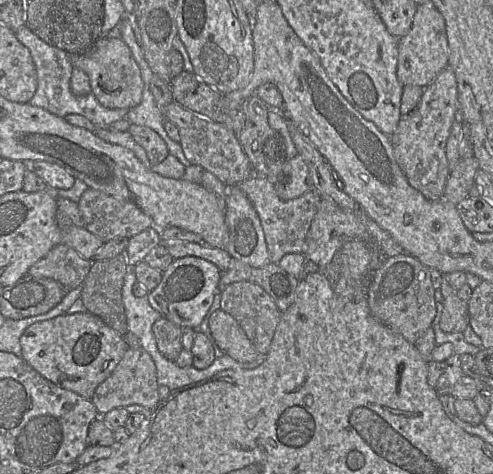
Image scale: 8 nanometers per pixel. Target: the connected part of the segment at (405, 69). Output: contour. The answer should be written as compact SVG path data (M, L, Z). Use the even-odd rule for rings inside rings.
M431 1L417 5L410 31L398 38L397 78L403 86L425 88L448 66L449 47L445 19Z

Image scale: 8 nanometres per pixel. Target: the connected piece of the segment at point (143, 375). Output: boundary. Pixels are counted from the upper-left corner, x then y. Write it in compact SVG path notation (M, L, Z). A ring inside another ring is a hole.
M128 348L111 374L100 383L91 398L100 416L116 407L138 404L153 408L160 400L156 365L152 357L142 348Z

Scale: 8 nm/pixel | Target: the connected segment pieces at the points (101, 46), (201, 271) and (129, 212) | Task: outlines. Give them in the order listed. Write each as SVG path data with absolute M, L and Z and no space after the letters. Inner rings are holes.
M102 38L83 54L71 55L74 68L81 69L89 78L91 91L104 107L110 109L131 109L142 99L144 83L140 68L128 45L119 38Z
M186 256L174 259L163 272L158 286L148 292L149 304L163 318L181 328L197 329L213 303L221 273L217 266L203 258Z
M89 187L77 204L82 226L104 243L116 237L131 238L153 226L151 217L136 204Z

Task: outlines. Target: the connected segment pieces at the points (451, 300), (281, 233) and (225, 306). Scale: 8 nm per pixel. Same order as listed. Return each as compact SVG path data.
M443 275L440 290L444 297L440 329L446 333L463 333L469 325L467 302L458 297L457 291L449 284L445 275Z
M253 171L250 178L236 185L250 200L259 216L270 261L278 264L286 254L304 254L307 234L321 198L319 194L312 189L297 198L282 200L276 194L273 183L265 177L258 177L256 174L253 174Z
M246 281L229 284L221 292L220 309L237 321L260 355L268 353L281 312L262 287Z

